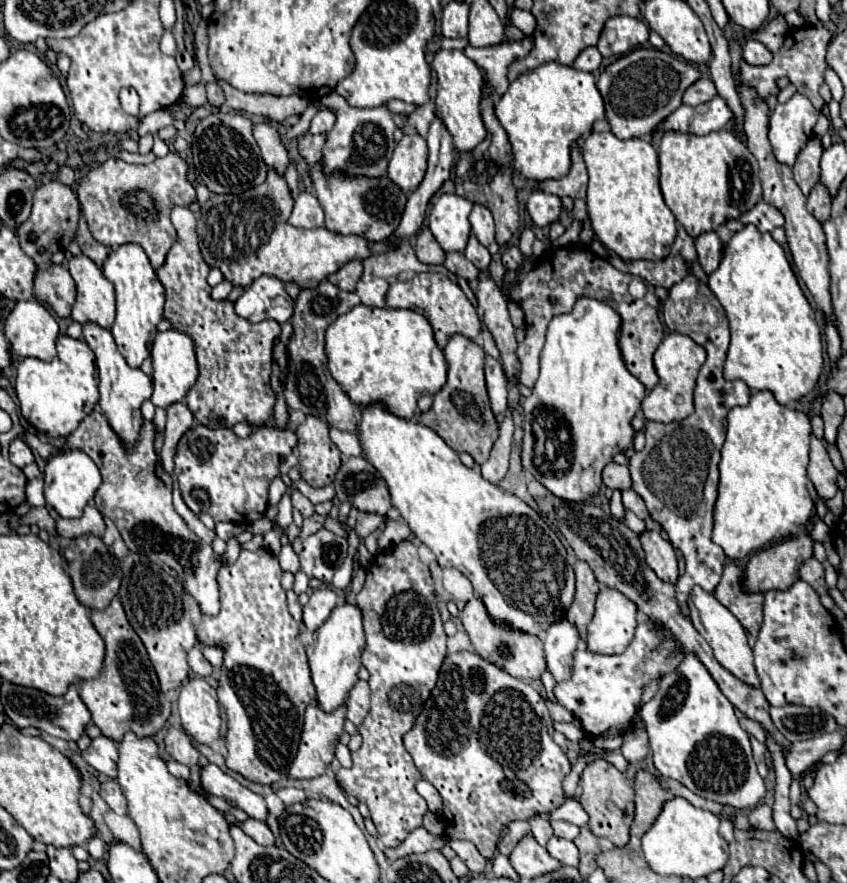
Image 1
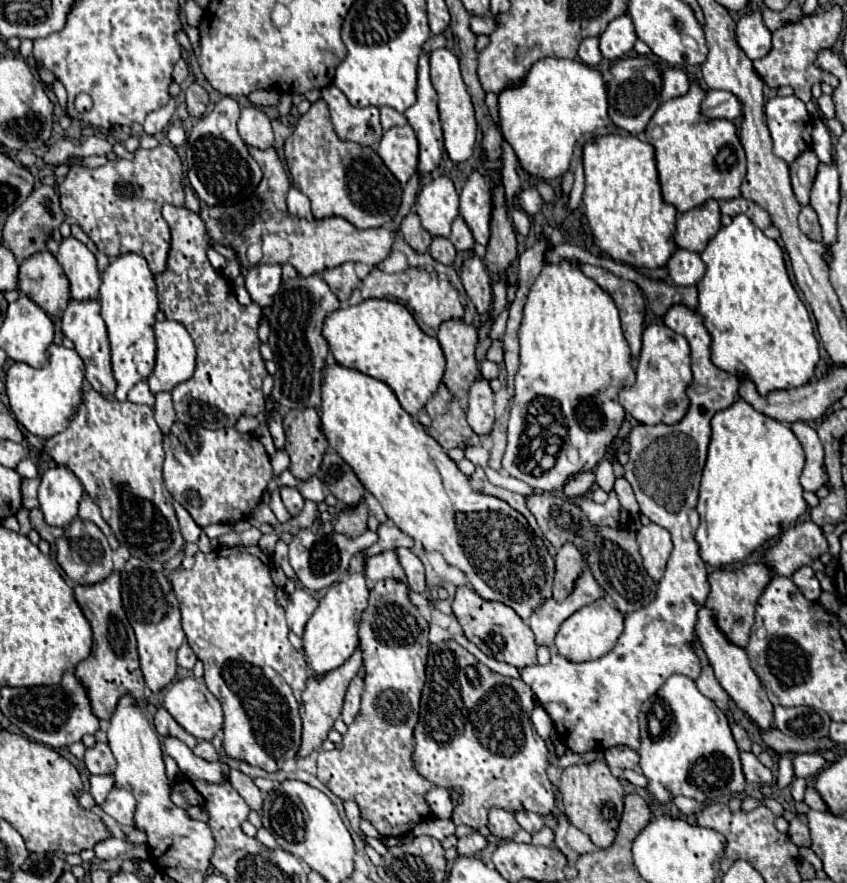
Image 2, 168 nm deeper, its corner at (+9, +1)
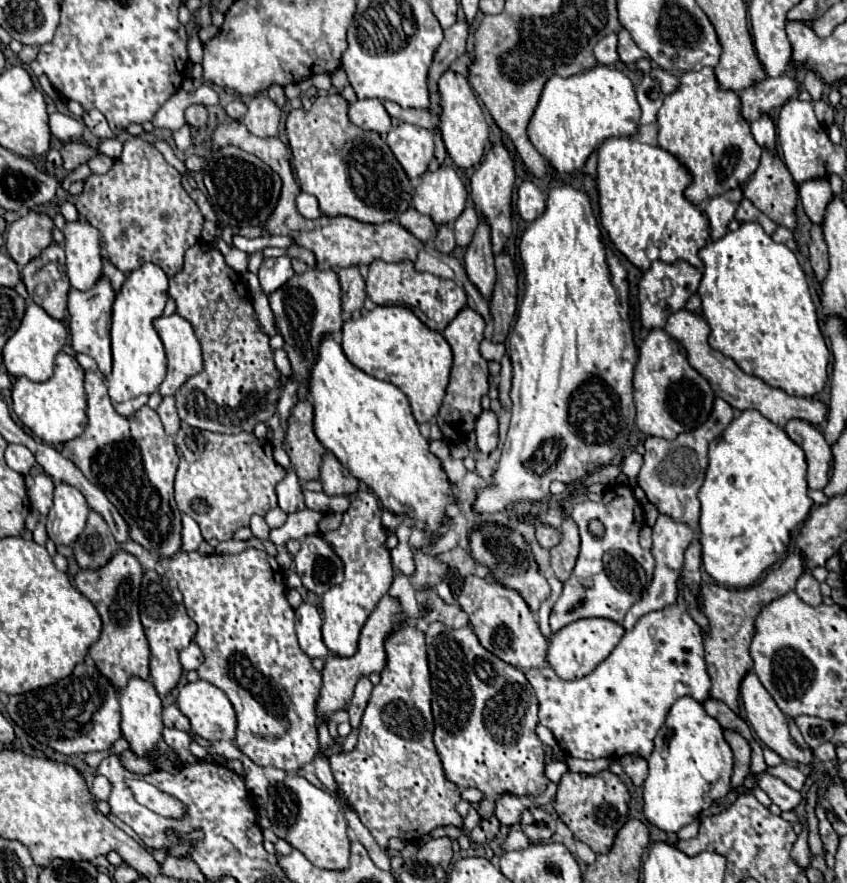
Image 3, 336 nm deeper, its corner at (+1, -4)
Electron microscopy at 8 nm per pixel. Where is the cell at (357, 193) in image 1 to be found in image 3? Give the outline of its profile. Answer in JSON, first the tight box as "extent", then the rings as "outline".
{"extent":[287,93,415,223],"outline":[[[321,93],[311,111],[293,109],[287,115],[287,137],[301,191],[315,195],[327,217],[347,215],[361,223],[399,221],[409,209],[415,187],[387,143],[371,131],[361,131],[347,117],[349,103],[339,93]]]}

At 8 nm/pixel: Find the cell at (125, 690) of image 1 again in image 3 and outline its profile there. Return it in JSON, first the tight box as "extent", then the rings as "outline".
{"extent":[75,549,149,691],"outline":[[[121,549],[105,567],[97,571],[79,571],[75,575],[77,589],[93,603],[103,621],[101,637],[91,645],[89,655],[101,675],[105,675],[105,679],[109,679],[117,691],[121,691],[121,687],[125,687],[125,683],[133,675],[137,675],[139,679],[149,679],[149,645],[139,621],[141,577],[143,569],[139,561]]]}

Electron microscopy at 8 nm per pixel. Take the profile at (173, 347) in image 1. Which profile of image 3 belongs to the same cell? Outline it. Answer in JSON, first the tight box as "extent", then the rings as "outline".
{"extent":[155,313,203,395],"outline":[[[173,313],[171,317],[155,319],[155,329],[165,345],[167,353],[167,377],[159,387],[161,395],[175,395],[177,389],[203,367],[203,355],[199,339],[187,319]]]}

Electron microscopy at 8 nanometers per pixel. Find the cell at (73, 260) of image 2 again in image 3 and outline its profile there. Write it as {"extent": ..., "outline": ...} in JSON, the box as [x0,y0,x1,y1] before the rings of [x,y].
{"extent":[65,219,101,291],"outline":[[[85,219],[65,225],[67,273],[73,289],[87,291],[101,279],[101,247],[99,231]]]}

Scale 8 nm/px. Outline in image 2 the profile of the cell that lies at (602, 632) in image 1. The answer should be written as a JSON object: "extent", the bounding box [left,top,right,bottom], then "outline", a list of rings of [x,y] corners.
{"extent":[555,600,623,662],"outline":[[[609,600],[593,602],[589,606],[583,606],[575,614],[571,614],[559,628],[555,636],[555,648],[557,652],[569,660],[569,662],[587,662],[587,660],[597,660],[605,656],[615,644],[617,638],[621,636],[623,630],[623,616]]]}

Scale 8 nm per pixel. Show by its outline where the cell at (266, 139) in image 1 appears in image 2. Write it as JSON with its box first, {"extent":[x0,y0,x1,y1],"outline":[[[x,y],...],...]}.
{"extent":[239,106,273,150],"outline":[[[245,106],[239,118],[239,136],[245,144],[261,150],[273,146],[273,128],[267,114],[257,106]]]}

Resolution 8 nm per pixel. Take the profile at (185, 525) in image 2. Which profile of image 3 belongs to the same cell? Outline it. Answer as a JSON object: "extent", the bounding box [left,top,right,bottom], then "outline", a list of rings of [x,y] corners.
{"extent":[181,515,203,553],"outline":[[[183,515],[183,547],[181,549],[187,553],[195,551],[201,541],[203,541],[203,537],[201,537],[197,521],[189,515]]]}

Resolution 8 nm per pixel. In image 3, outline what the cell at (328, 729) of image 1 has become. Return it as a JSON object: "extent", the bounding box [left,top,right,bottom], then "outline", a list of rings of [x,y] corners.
{"extent":[315,597,409,723],"outline":[[[383,597],[379,601],[379,605],[375,607],[375,611],[369,615],[363,631],[361,631],[361,639],[359,639],[359,649],[353,657],[327,657],[325,661],[325,667],[323,667],[323,687],[321,687],[321,693],[319,693],[319,699],[315,703],[315,711],[317,711],[317,719],[323,721],[323,723],[329,723],[333,713],[339,711],[339,709],[345,709],[347,703],[353,699],[353,689],[357,685],[357,681],[363,677],[363,675],[371,675],[373,671],[381,671],[385,667],[385,649],[383,649],[383,641],[387,637],[387,633],[397,625],[401,623],[403,619],[409,619],[401,605],[391,599],[391,597]]]}

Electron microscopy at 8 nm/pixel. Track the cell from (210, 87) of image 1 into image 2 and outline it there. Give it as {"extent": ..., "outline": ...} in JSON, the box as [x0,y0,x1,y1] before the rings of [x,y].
{"extent":[185,84,209,118],"outline":[[[191,84],[185,92],[185,106],[187,106],[187,112],[193,116],[193,118],[201,118],[205,112],[207,112],[207,104],[209,104],[209,96],[207,92],[199,86],[199,84]]]}

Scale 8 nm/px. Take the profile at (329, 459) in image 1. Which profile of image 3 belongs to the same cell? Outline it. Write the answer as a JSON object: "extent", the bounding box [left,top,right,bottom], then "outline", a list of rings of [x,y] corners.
{"extent":[285,401,325,481],"outline":[[[299,401],[291,411],[289,429],[285,437],[285,451],[301,481],[319,479],[325,447],[315,437],[313,405],[309,401]]]}

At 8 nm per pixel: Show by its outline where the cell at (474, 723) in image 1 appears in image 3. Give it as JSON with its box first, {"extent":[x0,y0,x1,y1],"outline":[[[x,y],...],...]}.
{"extent":[427,627,549,819],"outline":[[[471,627],[441,633],[427,651],[433,689],[431,707],[435,719],[433,741],[443,763],[445,779],[455,783],[459,789],[473,787],[481,791],[483,797],[477,807],[481,819],[489,819],[493,815],[495,801],[505,793],[513,793],[517,797],[539,797],[547,789],[549,779],[545,777],[545,745],[535,735],[535,727],[539,723],[537,697],[533,695],[533,687],[529,687],[525,675],[489,653],[479,643]]]}

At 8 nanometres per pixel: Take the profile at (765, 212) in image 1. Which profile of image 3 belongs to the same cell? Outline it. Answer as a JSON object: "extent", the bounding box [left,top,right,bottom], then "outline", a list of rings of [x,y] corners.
{"extent":[735,197,777,235],"outline":[[[747,197],[741,199],[741,203],[739,203],[737,211],[735,211],[735,219],[741,221],[741,223],[745,223],[745,221],[755,221],[755,223],[759,223],[759,225],[765,229],[767,235],[773,235],[775,229],[777,229],[777,225],[775,225],[765,213],[761,213]]]}

